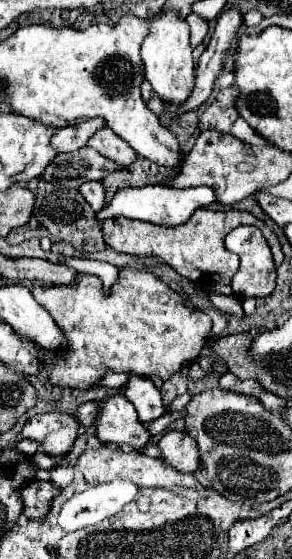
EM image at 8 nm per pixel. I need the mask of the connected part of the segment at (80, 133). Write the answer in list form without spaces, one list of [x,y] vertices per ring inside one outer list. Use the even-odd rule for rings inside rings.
[[[90,119],[90,121],[82,121],[80,125],[56,129],[56,133],[50,139],[50,145],[56,153],[78,151],[80,147],[86,145],[86,141],[92,137],[92,133],[98,131],[100,127],[104,127],[102,119]]]

